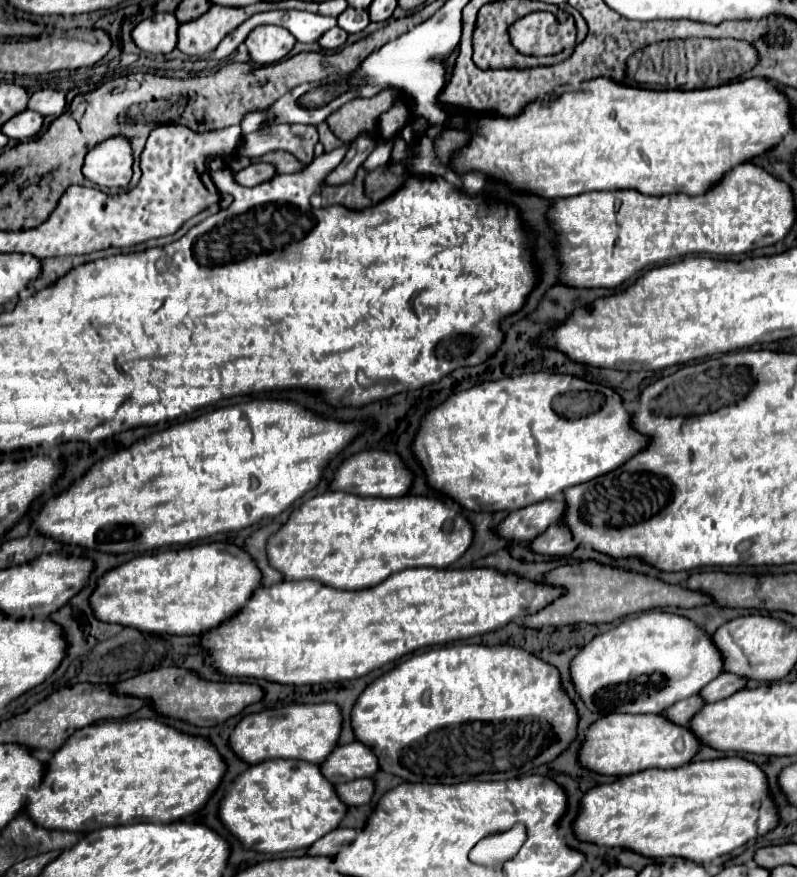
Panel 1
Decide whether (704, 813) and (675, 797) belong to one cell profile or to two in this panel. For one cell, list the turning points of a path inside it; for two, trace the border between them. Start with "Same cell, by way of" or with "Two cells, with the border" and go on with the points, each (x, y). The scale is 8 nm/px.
Same cell, by way of (681, 823), (680, 808)

